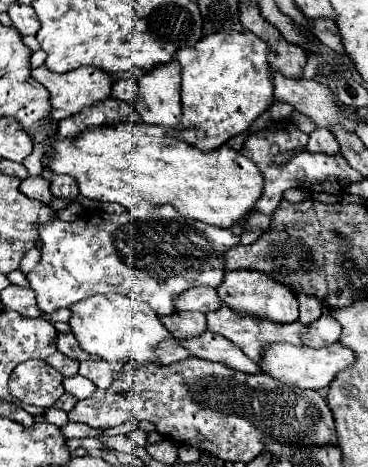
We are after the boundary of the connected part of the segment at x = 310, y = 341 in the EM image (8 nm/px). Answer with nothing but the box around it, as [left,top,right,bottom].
[305,313,341,347]

